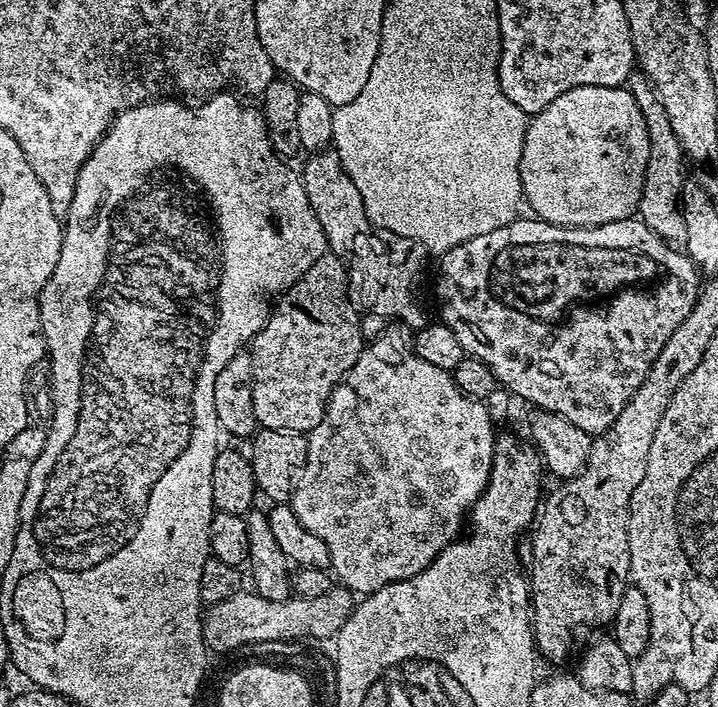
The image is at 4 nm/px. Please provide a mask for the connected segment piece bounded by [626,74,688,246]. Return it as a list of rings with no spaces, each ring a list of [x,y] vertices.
[[[643,74],[628,77],[627,91],[631,92],[634,102],[638,102],[638,110],[642,110],[642,118],[646,122],[648,135],[648,157],[644,171],[644,185],[640,191],[638,219],[645,224],[658,238],[673,246],[687,245],[686,218],[682,201],[686,183],[686,161],[684,151],[678,142],[678,134],[670,127],[670,118],[666,118],[666,110],[662,110],[662,102],[658,102],[656,91]]]

